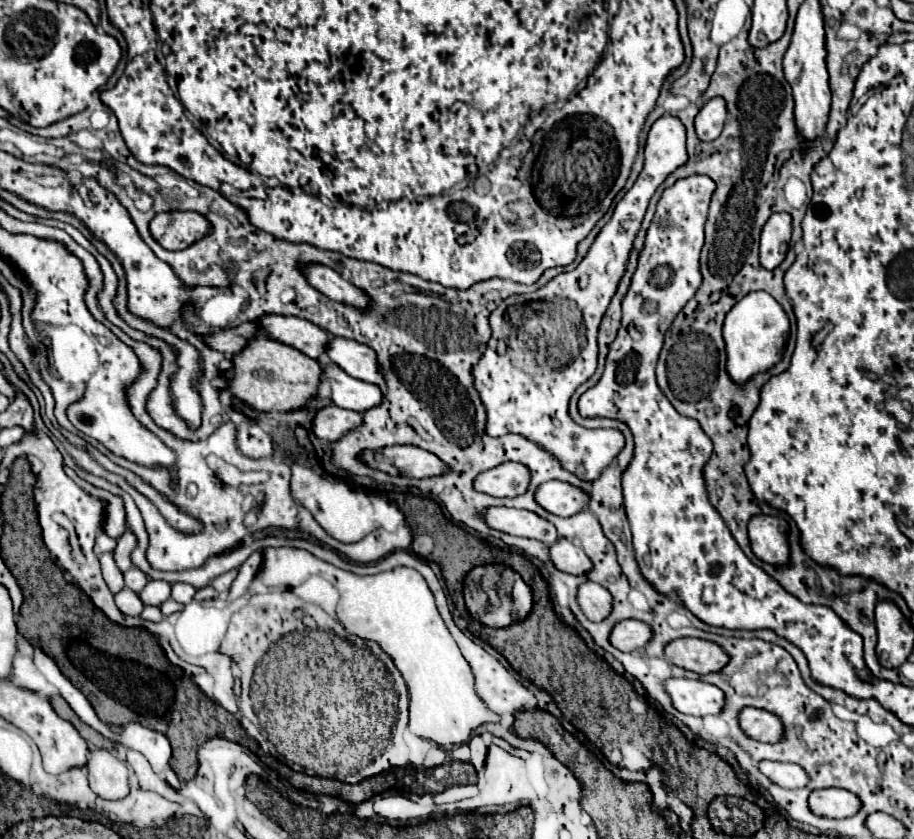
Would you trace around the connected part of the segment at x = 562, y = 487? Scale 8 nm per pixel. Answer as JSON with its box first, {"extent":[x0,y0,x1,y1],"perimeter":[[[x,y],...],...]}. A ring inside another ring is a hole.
{"extent":[535,481,589,517],"perimeter":[[[547,481],[537,487],[535,501],[553,515],[571,517],[587,507],[589,495],[563,481]]]}

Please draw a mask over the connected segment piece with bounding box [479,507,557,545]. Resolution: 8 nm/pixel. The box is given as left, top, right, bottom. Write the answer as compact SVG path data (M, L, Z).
M487 507L479 513L479 517L491 527L501 533L519 535L537 539L545 545L555 543L557 531L551 523L545 519L539 519L539 515L525 511L525 509L509 509L509 507Z

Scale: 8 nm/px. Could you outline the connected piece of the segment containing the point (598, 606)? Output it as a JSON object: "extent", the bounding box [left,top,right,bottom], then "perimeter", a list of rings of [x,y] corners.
{"extent":[577,581,611,621],"perimeter":[[[585,581],[579,585],[577,603],[587,619],[599,621],[607,617],[607,611],[611,611],[611,593],[593,581]]]}

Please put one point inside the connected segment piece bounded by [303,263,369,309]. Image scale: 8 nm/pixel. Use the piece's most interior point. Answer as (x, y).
(323, 278)

